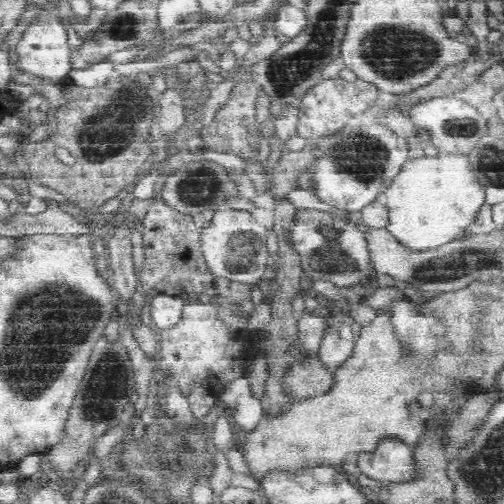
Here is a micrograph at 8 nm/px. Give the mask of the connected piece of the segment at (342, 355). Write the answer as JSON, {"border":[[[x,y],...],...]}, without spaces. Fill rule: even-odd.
{"border":[[[328,303],[326,307],[332,316],[328,319],[328,328],[317,357],[326,363],[326,367],[336,371],[351,356],[362,327],[333,304]]]}

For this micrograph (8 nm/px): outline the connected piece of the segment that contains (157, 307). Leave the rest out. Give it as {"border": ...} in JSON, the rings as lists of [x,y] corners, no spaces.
{"border":[[[159,294],[151,298],[149,308],[154,329],[159,332],[178,324],[182,319],[184,305],[182,297],[176,294]]]}

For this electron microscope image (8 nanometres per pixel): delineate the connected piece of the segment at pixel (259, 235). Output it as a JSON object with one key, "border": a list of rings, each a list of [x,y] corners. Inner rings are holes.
{"border":[[[224,208],[220,212],[221,215],[215,213],[202,232],[202,252],[206,264],[216,276],[255,286],[258,280],[262,280],[267,228],[256,222],[248,211]]]}

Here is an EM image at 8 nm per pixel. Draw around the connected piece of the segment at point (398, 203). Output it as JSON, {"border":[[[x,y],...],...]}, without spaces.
{"border":[[[444,151],[436,156],[408,159],[382,195],[389,210],[386,228],[410,248],[436,248],[460,238],[476,222],[480,209],[487,203],[486,197],[466,152],[448,154]]]}

